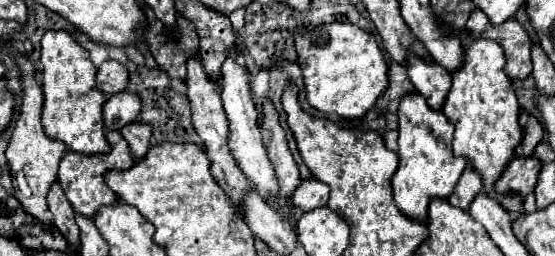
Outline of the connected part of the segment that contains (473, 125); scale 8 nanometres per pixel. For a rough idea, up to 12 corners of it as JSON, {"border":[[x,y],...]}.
{"border":[[459,32],[467,54],[443,114],[467,158],[451,206],[483,188],[507,212],[495,182],[523,138],[503,48]]}

